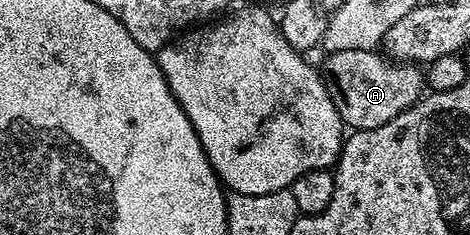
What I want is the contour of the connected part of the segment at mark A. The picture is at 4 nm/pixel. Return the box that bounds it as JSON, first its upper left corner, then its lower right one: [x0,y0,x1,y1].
[320,49,424,130]

